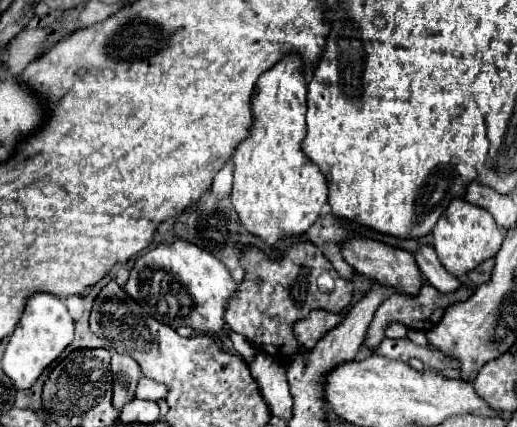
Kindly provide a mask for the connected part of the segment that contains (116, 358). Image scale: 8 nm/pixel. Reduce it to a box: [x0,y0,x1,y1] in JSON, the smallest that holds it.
[112,353,142,409]

